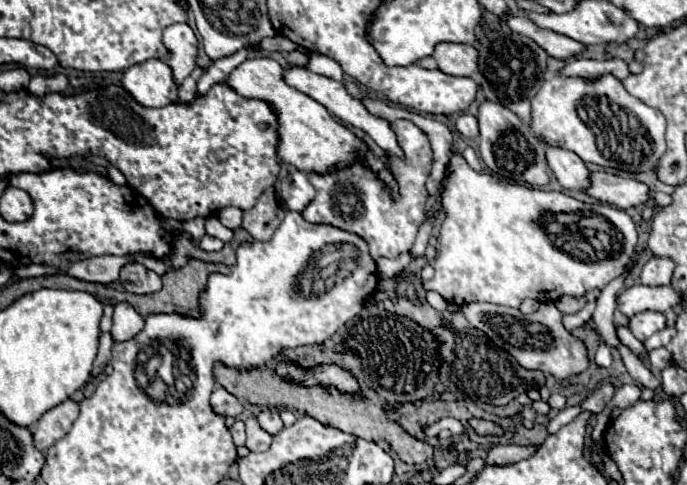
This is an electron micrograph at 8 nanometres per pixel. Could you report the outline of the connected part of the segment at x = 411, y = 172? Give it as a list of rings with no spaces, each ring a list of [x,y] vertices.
[[[405,119],[393,121],[391,129],[395,129],[399,137],[399,147],[403,149],[403,157],[385,155],[383,161],[387,161],[387,169],[397,181],[397,187],[399,187],[397,197],[391,195],[387,183],[381,181],[377,173],[373,173],[361,161],[361,157],[357,157],[345,169],[335,169],[323,175],[307,173],[313,187],[317,189],[317,197],[305,207],[303,219],[309,223],[335,225],[339,229],[345,229],[349,233],[363,237],[369,245],[369,253],[373,259],[379,259],[379,257],[393,259],[393,257],[399,257],[401,253],[407,253],[427,215],[425,203],[429,193],[425,183],[433,165],[433,151],[431,151],[429,139],[417,125]]]

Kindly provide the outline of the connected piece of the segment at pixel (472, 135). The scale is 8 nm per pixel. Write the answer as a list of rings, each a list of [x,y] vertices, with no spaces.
[[[465,113],[457,119],[457,131],[463,135],[463,137],[469,137],[469,139],[477,139],[479,137],[479,127],[477,127],[477,117],[473,117],[471,113]]]

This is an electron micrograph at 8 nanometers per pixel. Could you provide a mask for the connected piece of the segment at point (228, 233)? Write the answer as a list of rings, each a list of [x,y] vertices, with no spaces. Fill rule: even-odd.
[[[209,217],[209,219],[205,221],[205,231],[207,231],[207,235],[221,239],[223,243],[227,243],[227,241],[233,239],[233,231],[227,229],[217,217]]]

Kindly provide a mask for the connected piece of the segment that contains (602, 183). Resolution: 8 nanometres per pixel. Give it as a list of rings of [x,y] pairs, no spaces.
[[[605,171],[591,173],[591,187],[587,189],[587,195],[599,201],[605,201],[609,205],[615,205],[619,209],[639,207],[651,199],[649,187],[645,183],[619,177],[619,175],[611,175]]]

